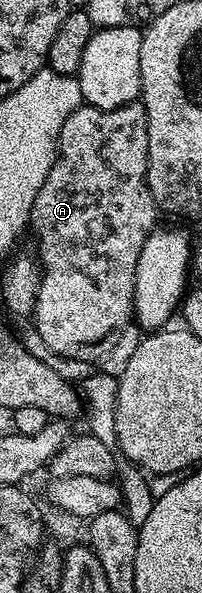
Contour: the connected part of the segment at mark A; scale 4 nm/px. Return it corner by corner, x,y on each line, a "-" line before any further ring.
140,101
130,102
128,106
120,106
114,110
100,110
94,106
83,104
71,114
63,124
61,135
57,141
57,159
53,162
51,172
39,188
39,196
35,196
35,204
29,213
29,226
31,234
38,238
36,257
43,267
41,283
37,293
37,304
32,315
37,318
35,329
47,344
50,354
62,354
71,360
83,360
84,362
100,363
100,358
105,358
121,342
129,322
134,321
133,316
133,289
135,288
135,270
139,264
140,253
143,252
145,241
149,239
155,227
158,225
157,214
159,207
151,196
151,188
147,184
147,168
149,167
149,153
147,152
147,112

